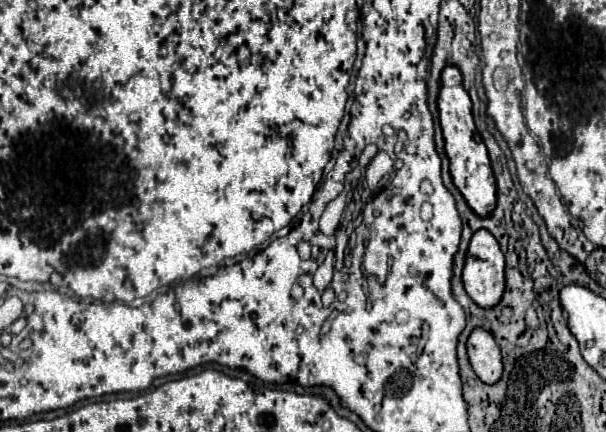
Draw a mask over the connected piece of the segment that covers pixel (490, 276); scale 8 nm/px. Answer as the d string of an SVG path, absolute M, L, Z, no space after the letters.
M479 230L471 238L463 268L463 284L469 298L481 308L495 308L503 298L505 256L487 230Z

